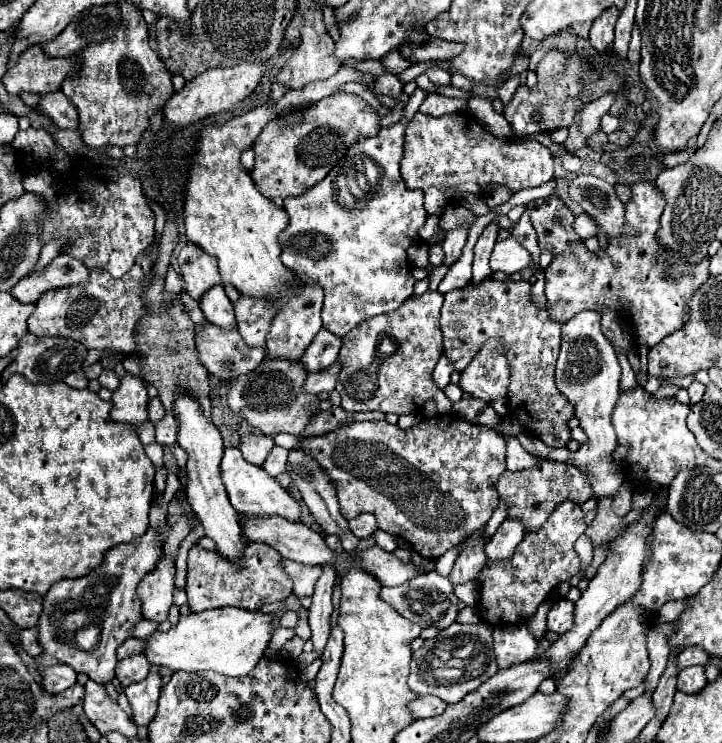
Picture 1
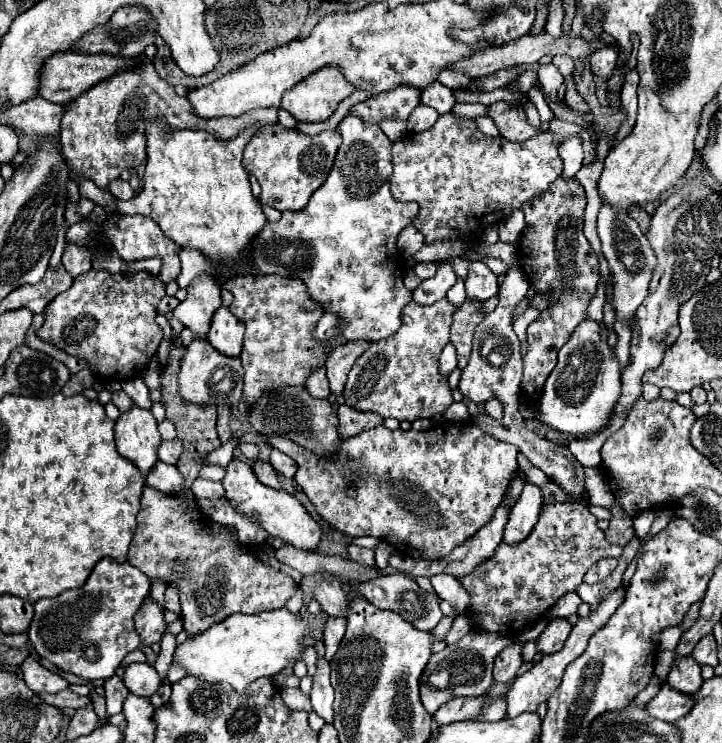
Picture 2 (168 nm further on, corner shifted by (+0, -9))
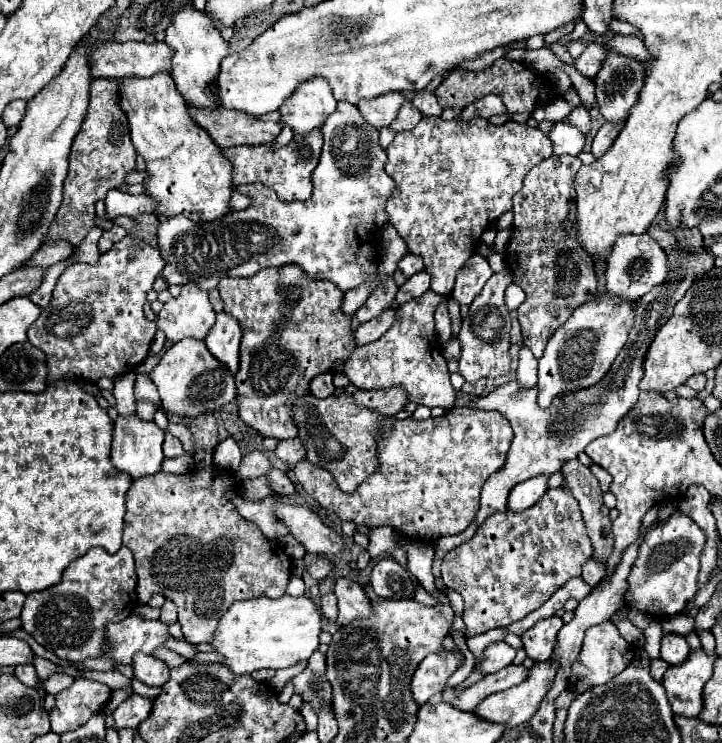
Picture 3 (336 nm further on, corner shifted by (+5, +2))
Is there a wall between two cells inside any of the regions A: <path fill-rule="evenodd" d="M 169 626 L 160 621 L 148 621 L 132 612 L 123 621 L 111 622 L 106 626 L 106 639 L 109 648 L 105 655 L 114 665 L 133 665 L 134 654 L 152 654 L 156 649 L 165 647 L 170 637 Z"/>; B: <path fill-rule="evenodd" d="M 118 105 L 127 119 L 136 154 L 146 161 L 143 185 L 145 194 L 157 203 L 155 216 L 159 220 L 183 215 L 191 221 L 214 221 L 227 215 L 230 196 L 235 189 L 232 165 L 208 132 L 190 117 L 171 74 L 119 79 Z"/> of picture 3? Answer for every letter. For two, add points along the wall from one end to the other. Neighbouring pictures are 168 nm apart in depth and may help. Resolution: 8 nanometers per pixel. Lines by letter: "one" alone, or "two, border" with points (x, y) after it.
A: one
B: one

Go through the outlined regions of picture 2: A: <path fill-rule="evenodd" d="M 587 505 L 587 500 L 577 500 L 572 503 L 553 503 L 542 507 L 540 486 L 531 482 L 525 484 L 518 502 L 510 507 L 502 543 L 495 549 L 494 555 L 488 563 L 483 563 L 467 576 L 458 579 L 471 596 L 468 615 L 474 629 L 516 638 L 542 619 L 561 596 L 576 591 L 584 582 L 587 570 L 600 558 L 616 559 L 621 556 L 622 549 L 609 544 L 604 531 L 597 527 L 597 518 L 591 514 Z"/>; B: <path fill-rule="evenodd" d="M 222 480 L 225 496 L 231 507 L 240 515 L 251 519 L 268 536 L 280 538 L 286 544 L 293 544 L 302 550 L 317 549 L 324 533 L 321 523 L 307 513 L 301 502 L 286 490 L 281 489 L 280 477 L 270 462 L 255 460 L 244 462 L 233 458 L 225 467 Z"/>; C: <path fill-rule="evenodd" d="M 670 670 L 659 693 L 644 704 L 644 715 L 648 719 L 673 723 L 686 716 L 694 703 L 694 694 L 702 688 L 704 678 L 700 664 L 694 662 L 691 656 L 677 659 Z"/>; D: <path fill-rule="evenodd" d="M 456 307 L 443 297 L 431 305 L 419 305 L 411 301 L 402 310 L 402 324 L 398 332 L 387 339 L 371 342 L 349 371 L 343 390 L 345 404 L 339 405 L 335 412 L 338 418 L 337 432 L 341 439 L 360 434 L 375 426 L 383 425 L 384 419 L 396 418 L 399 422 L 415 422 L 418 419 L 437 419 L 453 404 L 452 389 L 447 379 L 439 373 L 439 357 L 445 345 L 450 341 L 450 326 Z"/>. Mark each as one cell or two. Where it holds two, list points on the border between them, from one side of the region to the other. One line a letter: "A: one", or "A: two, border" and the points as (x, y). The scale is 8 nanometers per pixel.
A: two, border (542, 507), (537, 521), (522, 540), (512, 544), (502, 543)
B: two, border (251, 462), (254, 475), (264, 485), (280, 489)
C: two, border (666, 683), (676, 691), (680, 691), (692, 698)
D: two, border (345, 404), (358, 411), (372, 411), (384, 418)

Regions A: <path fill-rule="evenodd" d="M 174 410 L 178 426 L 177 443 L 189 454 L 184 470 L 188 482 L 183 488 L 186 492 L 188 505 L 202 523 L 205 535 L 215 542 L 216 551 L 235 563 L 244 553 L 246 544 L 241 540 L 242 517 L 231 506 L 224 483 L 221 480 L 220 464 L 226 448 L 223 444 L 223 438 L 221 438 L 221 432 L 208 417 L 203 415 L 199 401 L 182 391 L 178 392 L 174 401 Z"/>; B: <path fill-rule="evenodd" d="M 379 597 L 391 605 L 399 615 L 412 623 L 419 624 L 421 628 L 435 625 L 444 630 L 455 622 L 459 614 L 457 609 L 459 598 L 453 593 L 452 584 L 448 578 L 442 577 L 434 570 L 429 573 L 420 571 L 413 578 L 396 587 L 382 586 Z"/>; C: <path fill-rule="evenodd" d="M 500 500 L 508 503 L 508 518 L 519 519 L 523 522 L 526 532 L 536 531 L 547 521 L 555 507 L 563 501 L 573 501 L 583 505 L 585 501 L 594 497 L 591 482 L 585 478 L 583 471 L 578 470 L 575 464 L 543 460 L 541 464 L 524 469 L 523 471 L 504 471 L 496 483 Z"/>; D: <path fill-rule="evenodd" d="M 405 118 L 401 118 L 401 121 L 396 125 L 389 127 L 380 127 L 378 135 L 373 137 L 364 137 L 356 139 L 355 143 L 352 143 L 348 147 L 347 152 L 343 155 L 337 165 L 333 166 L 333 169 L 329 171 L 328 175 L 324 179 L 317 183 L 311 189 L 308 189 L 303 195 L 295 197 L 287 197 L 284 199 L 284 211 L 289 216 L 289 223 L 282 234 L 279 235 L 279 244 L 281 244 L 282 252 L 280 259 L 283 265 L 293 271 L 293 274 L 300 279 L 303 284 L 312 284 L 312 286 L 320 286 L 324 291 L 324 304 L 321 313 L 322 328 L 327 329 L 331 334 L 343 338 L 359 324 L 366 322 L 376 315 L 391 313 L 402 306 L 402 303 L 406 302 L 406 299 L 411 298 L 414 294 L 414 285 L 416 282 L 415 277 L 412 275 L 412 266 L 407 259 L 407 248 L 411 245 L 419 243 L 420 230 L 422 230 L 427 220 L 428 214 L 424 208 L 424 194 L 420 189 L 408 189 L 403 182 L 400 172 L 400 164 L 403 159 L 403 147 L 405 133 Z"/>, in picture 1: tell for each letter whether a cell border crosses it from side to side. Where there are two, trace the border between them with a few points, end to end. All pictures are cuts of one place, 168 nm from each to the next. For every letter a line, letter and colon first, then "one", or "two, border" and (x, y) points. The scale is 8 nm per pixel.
A: one
B: one
C: one
D: one

